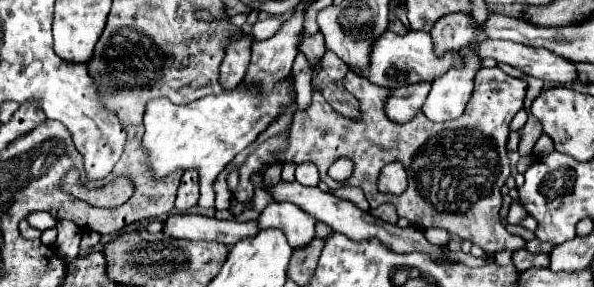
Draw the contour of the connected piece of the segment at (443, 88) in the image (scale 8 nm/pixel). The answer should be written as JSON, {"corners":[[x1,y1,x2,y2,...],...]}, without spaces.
{"corners":[[474,44,460,50,464,56,464,68,452,68,448,74,432,82,432,90,422,106,422,112,432,122,454,120,464,112,464,106,474,90,474,74,480,68,480,58]]}

